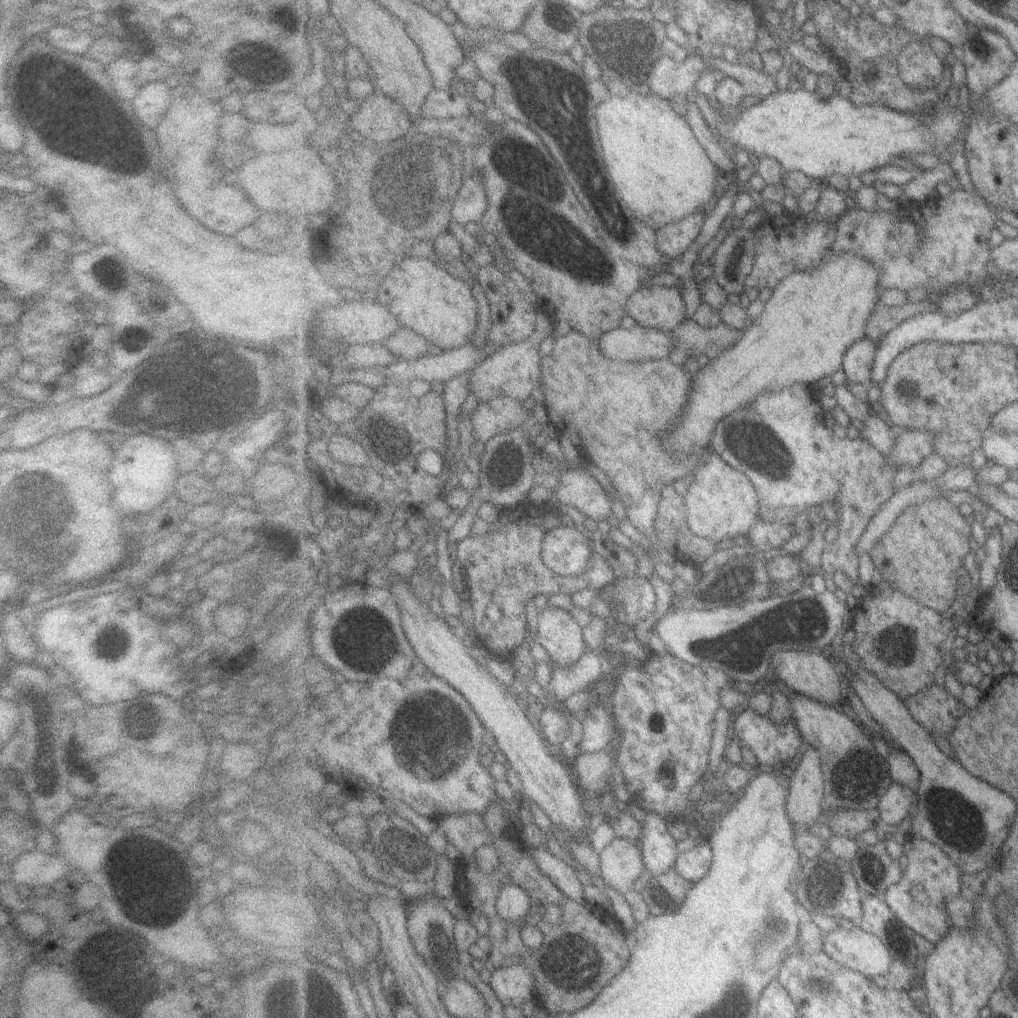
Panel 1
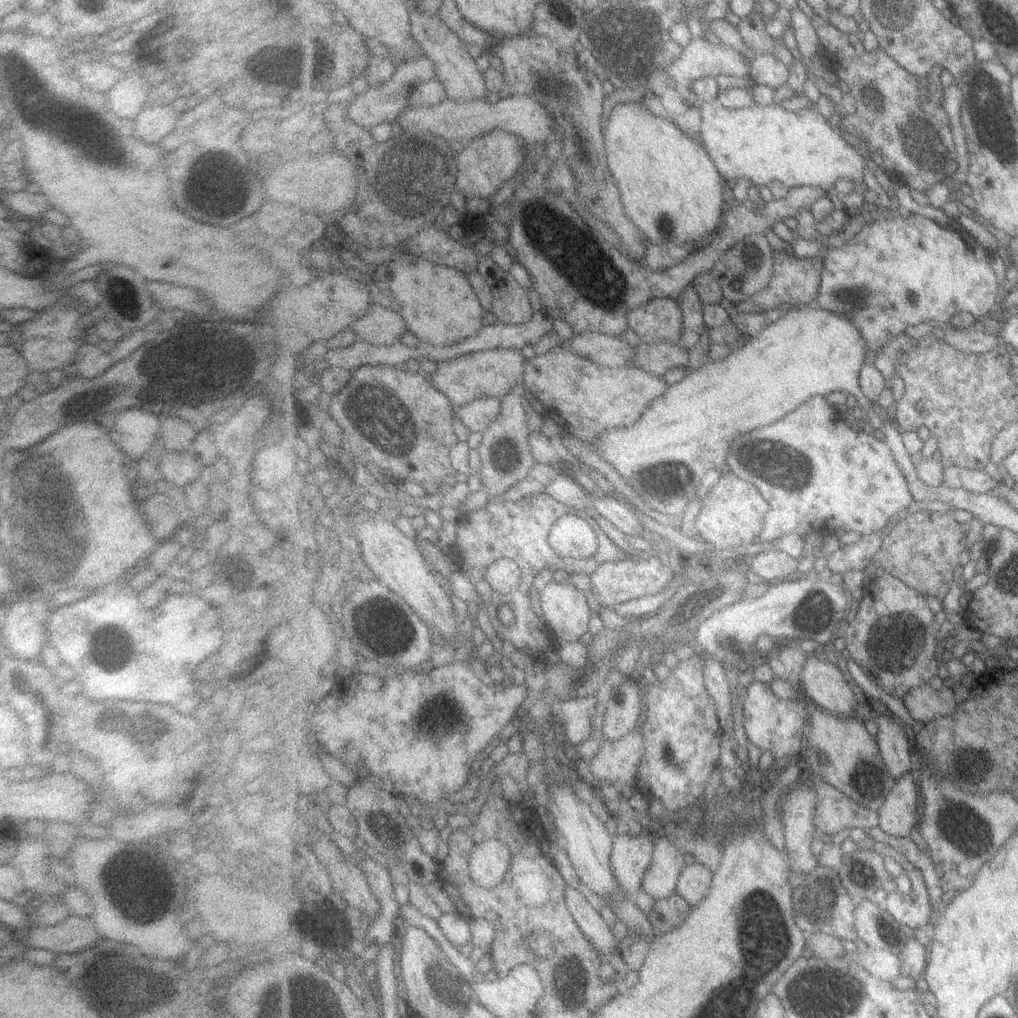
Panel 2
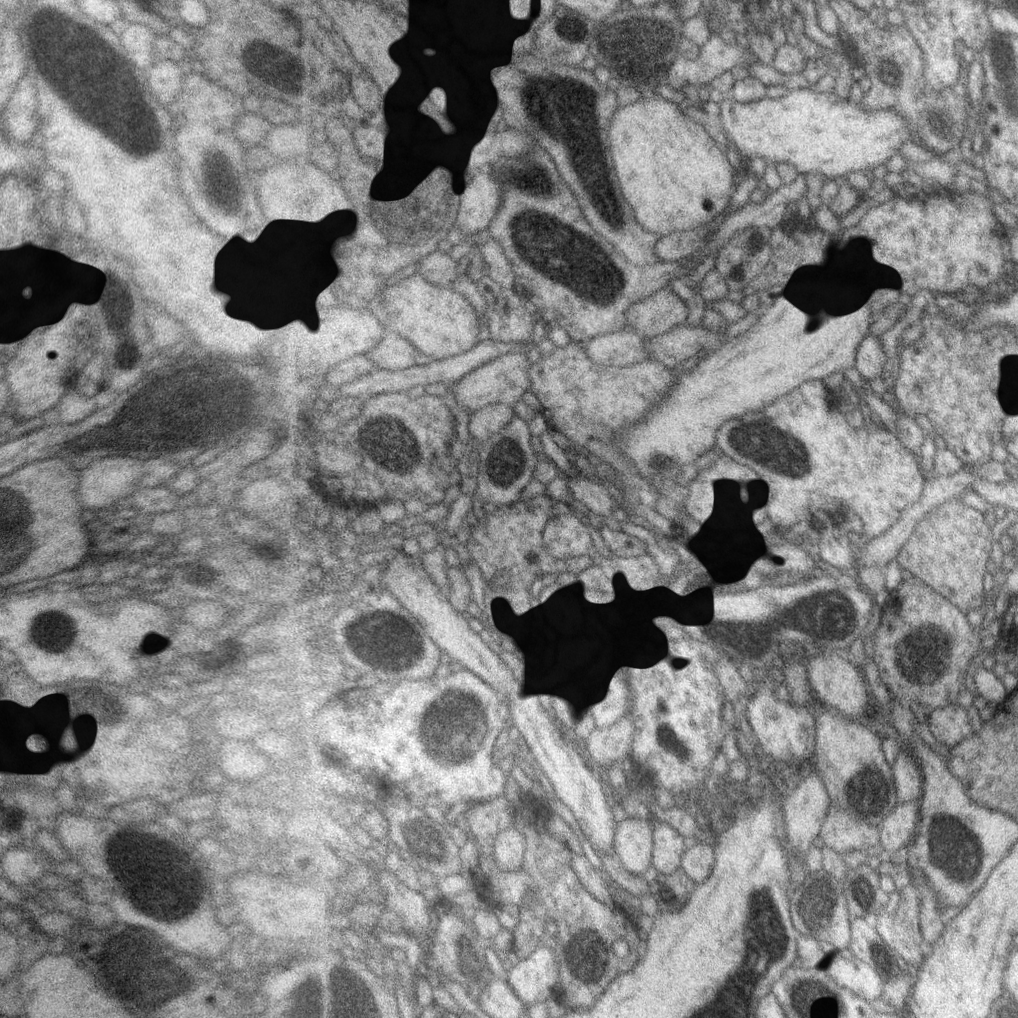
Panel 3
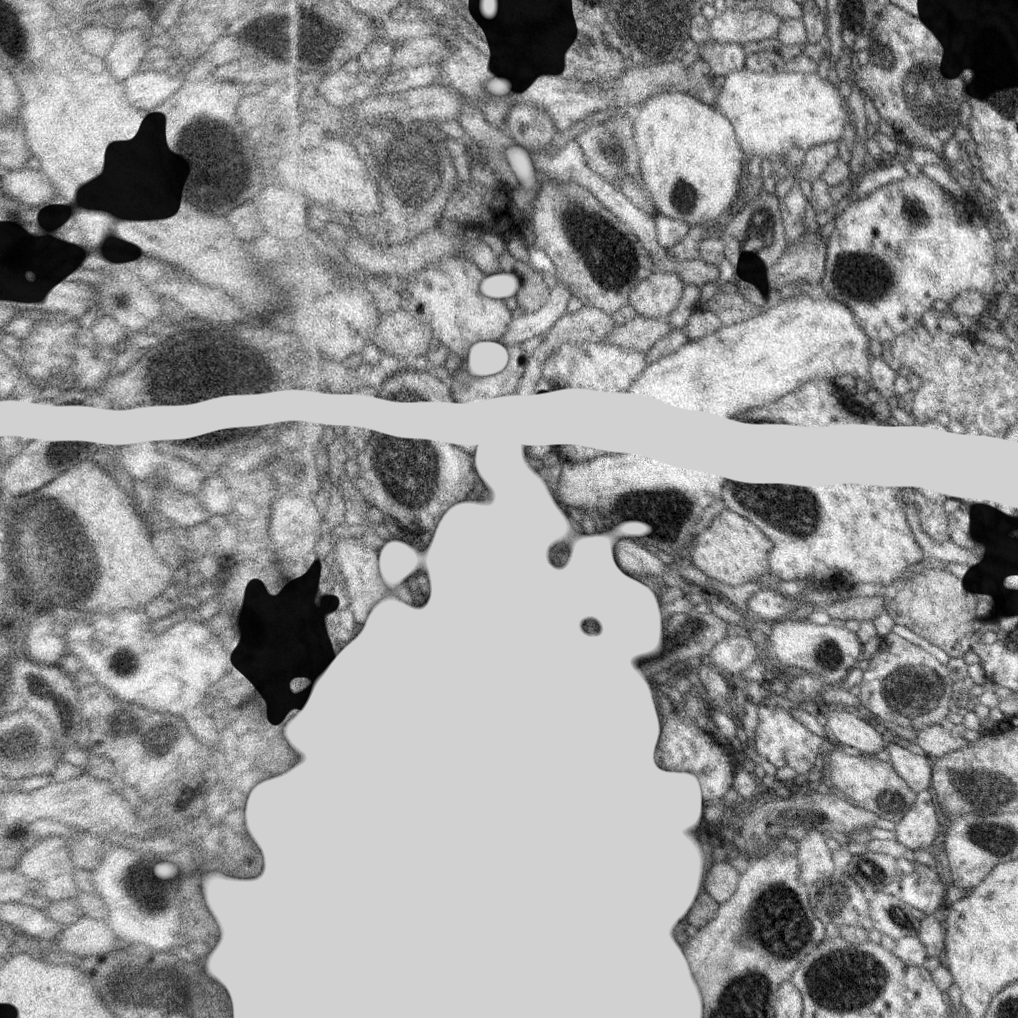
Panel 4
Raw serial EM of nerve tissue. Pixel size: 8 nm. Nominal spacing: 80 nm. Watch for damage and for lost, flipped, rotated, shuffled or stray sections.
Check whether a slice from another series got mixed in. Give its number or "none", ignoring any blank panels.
none

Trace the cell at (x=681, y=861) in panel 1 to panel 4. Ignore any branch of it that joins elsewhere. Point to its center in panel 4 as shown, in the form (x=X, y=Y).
(x=723, y=882)

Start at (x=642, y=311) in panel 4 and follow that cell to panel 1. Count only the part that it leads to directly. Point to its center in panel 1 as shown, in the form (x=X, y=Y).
(x=662, y=308)

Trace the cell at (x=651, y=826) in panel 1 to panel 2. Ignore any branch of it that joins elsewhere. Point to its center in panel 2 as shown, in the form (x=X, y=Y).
(x=662, y=881)

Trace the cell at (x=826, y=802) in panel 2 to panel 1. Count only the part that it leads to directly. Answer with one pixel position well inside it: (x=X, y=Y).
(x=847, y=823)

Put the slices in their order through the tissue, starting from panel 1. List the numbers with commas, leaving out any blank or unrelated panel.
1, 3, 2, 4

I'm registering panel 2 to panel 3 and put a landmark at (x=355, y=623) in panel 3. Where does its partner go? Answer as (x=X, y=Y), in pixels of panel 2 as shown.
(x=349, y=606)

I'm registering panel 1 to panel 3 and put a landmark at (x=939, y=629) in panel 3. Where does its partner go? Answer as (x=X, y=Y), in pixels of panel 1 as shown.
(x=913, y=624)

